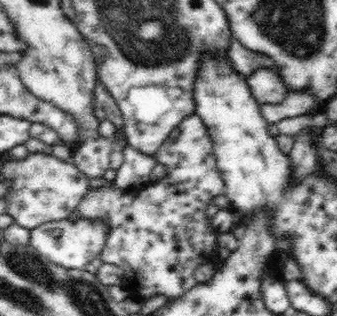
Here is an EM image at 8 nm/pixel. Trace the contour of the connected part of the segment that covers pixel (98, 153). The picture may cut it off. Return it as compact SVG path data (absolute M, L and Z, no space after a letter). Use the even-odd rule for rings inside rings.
M102 136L94 140L86 140L78 143L78 148L72 152L71 161L89 179L102 178L104 172L110 168L110 152L115 148L114 144Z

